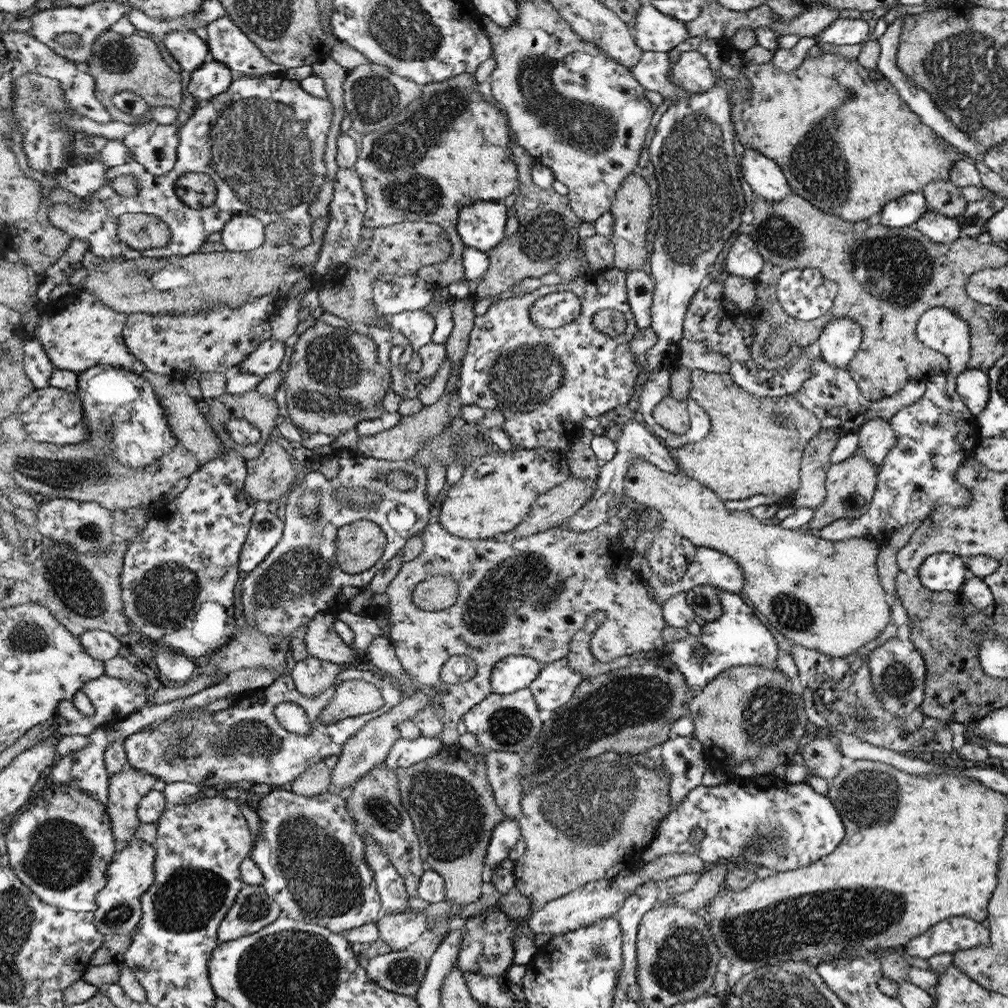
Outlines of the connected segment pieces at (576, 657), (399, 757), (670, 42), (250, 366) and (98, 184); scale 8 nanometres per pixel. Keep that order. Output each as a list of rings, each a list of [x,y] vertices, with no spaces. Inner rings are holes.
[[[596,611],[587,620],[587,625],[580,629],[571,640],[571,650],[570,654],[566,656],[567,660],[570,660],[571,668],[574,668],[576,672],[582,673],[584,678],[606,674],[607,672],[624,668],[630,664],[628,655],[603,663],[596,660],[591,653],[590,645],[592,635],[595,634],[596,630],[598,630],[606,620],[606,613]]]
[[[419,736],[414,740],[406,740],[400,737],[390,749],[384,765],[392,771],[397,768],[406,768],[416,762],[422,762],[434,756],[442,747],[440,738],[428,738]]]
[[[647,2],[636,15],[635,41],[641,49],[654,52],[669,52],[688,37],[687,24],[660,12]]]
[[[269,338],[260,344],[256,351],[252,352],[237,367],[242,372],[251,372],[256,376],[263,376],[278,369],[284,358],[284,342]]]
[[[102,154],[83,165],[71,164],[56,175],[58,186],[79,198],[86,198],[110,183],[108,167],[102,161]]]

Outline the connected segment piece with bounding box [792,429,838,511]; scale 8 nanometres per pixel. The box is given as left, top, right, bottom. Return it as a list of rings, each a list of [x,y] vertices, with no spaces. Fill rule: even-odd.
[[[820,429],[808,441],[803,458],[803,482],[792,494],[792,503],[797,509],[807,506],[815,511],[823,503],[827,470],[831,467],[831,454],[837,441],[837,436],[828,429]]]

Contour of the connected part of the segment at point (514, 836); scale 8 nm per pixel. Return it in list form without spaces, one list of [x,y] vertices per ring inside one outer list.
[[[505,817],[502,823],[494,830],[491,842],[487,848],[486,867],[483,869],[483,880],[490,885],[489,878],[491,872],[500,864],[502,860],[508,859],[512,848],[522,838],[518,825],[518,818],[509,819]]]

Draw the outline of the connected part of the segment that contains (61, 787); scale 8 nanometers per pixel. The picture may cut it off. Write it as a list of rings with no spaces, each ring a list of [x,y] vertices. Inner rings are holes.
[[[56,784],[46,789],[44,797],[36,797],[32,803],[15,815],[7,834],[7,850],[10,866],[19,873],[19,877],[40,896],[63,909],[76,912],[99,910],[98,896],[107,887],[109,868],[114,862],[118,850],[116,825],[111,813],[98,797],[85,792],[76,784]]]

